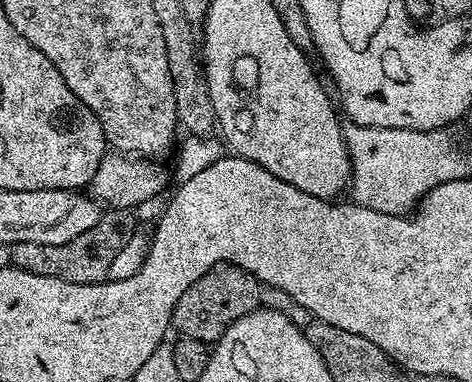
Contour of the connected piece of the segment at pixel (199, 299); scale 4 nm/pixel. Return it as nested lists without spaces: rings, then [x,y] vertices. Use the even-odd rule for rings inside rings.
[[[219,263],[200,281],[196,281],[188,289],[184,289],[184,297],[176,301],[176,309],[172,320],[173,330],[183,339],[195,339],[207,345],[213,345],[240,317],[259,310],[263,284],[255,275],[231,263]]]

